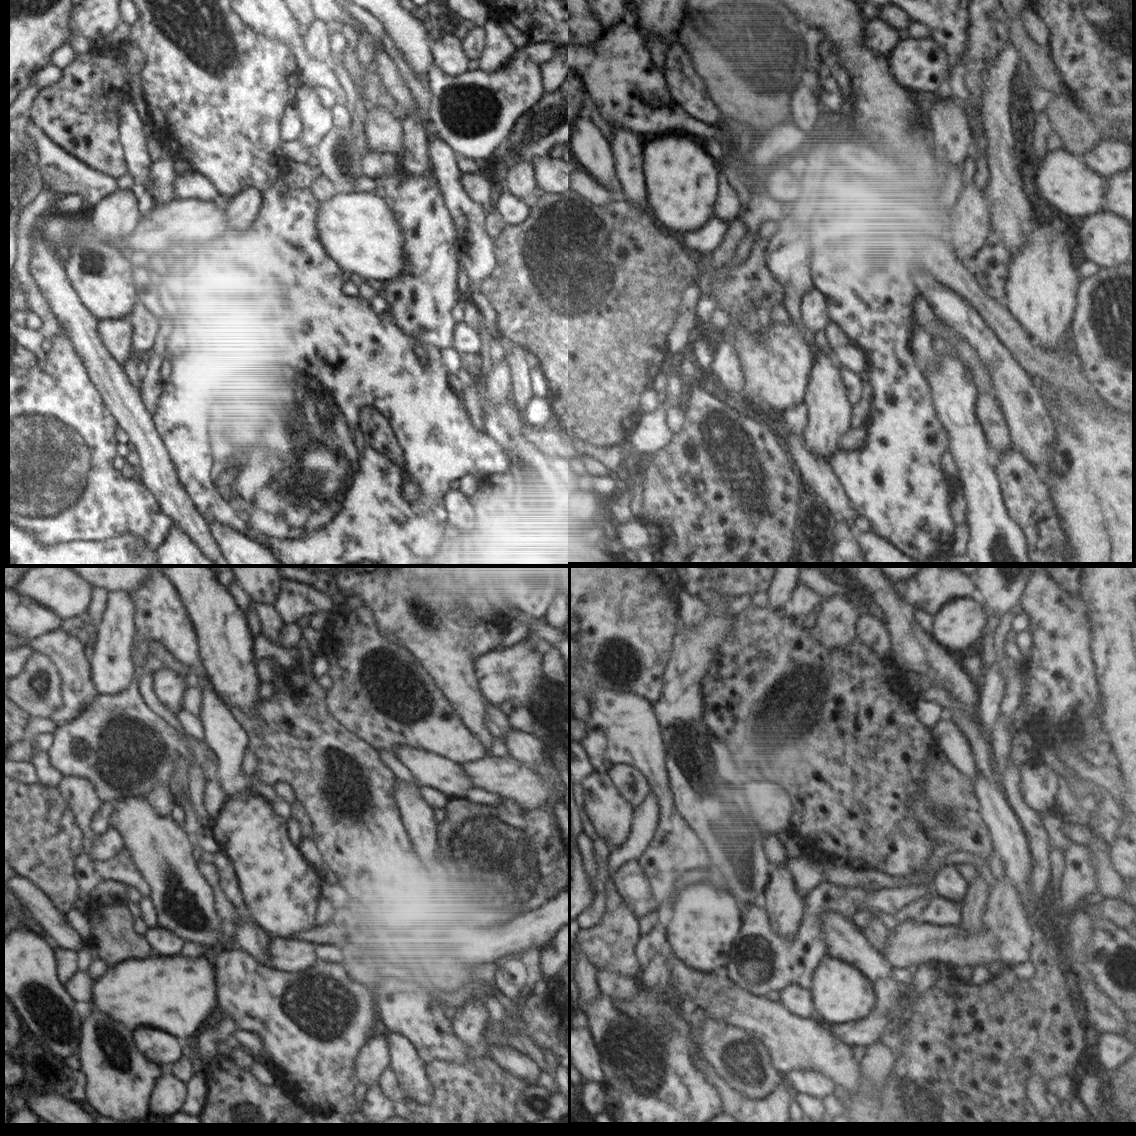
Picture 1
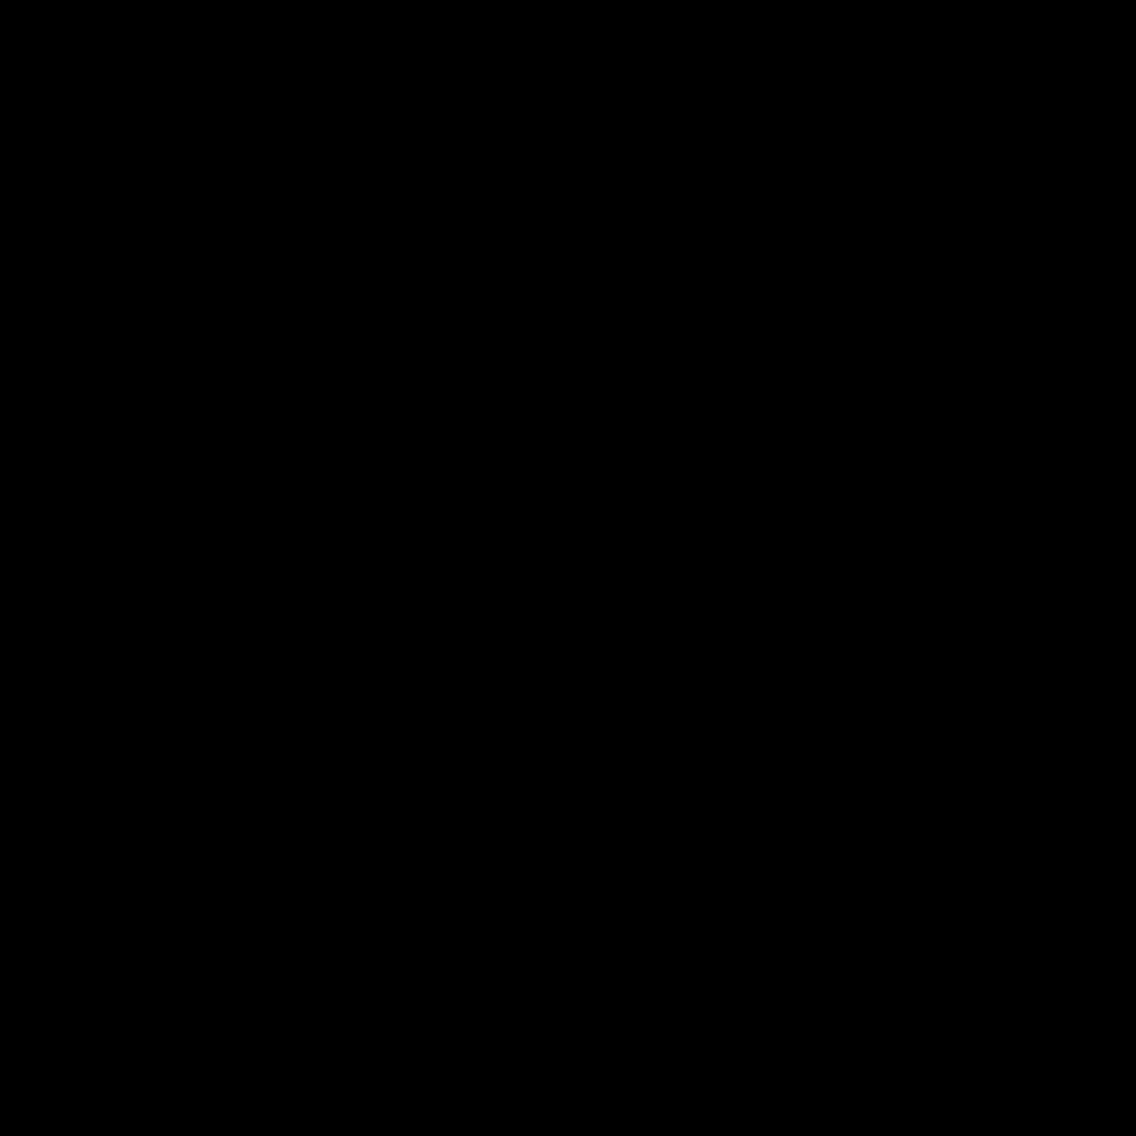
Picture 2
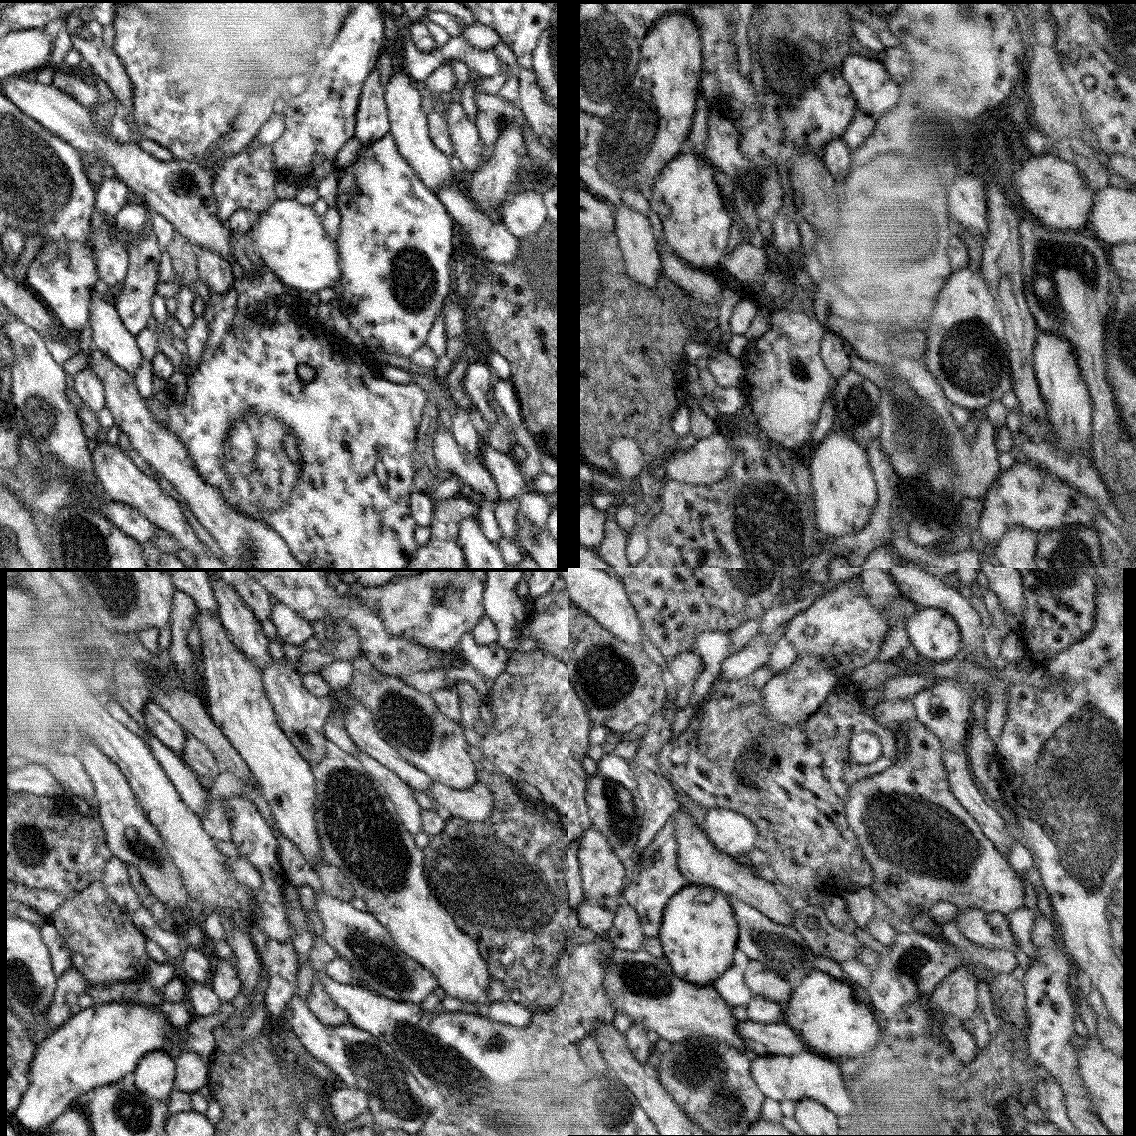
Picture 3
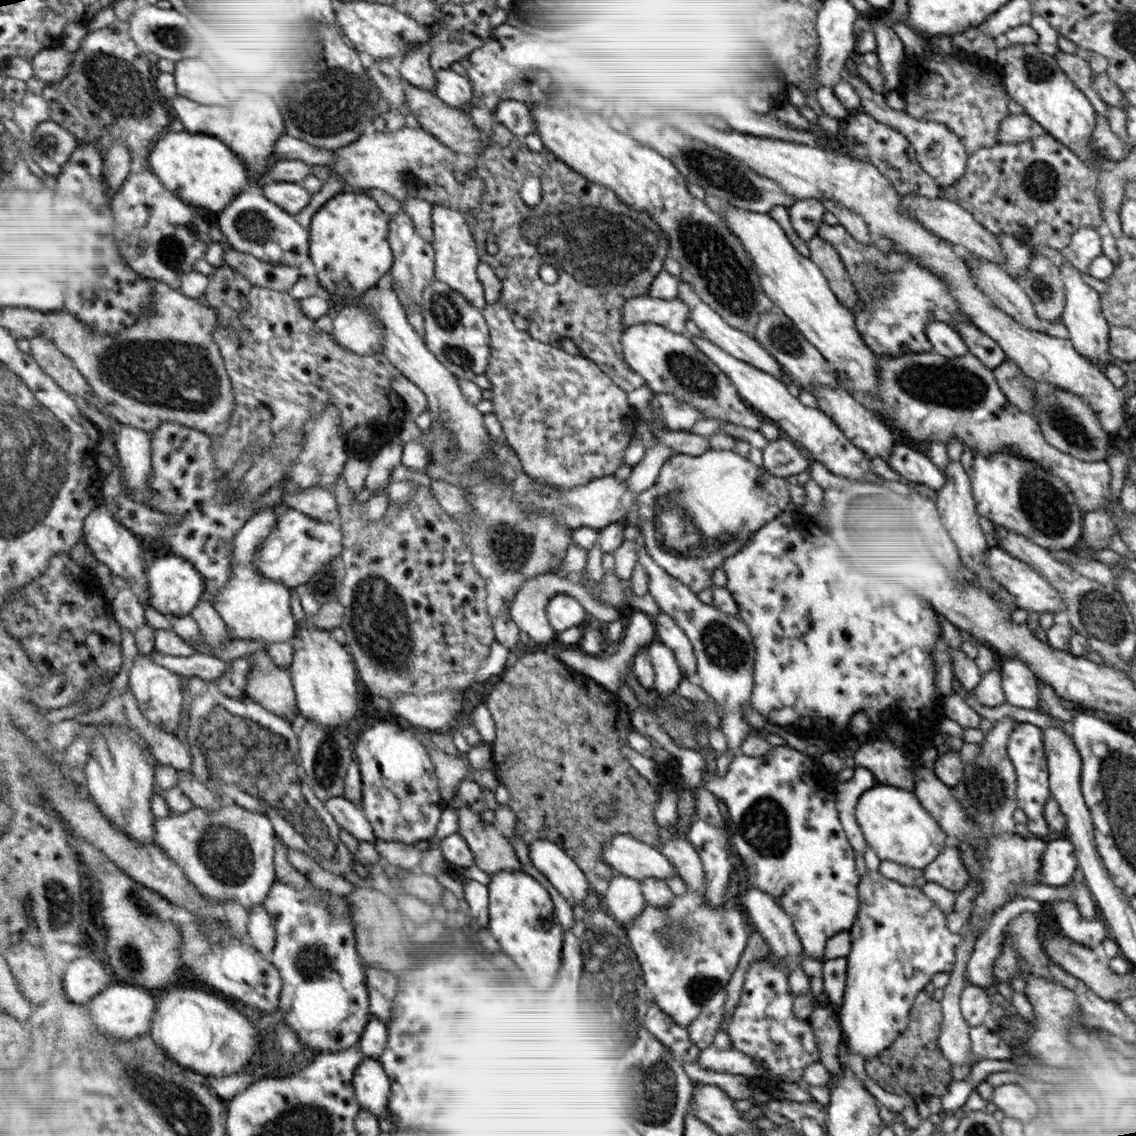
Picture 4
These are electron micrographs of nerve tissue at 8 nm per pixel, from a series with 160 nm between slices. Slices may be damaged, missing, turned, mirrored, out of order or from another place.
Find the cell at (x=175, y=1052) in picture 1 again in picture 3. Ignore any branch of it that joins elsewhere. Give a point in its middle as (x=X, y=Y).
(x=155, y=1076)

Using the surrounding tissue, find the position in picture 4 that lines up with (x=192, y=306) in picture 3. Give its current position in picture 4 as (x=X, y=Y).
(x=978, y=755)

